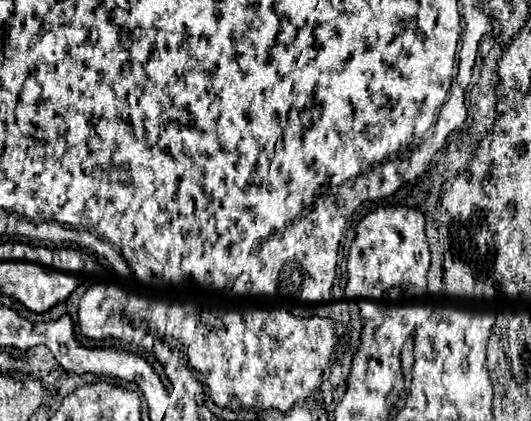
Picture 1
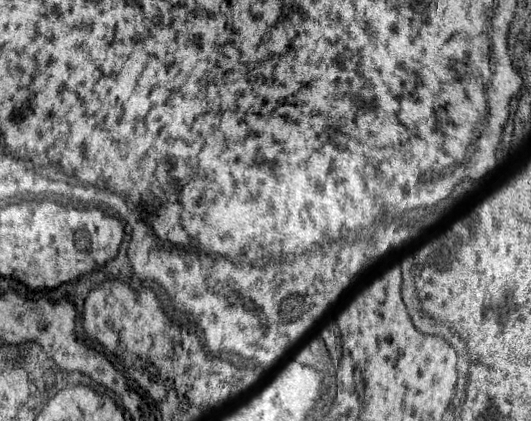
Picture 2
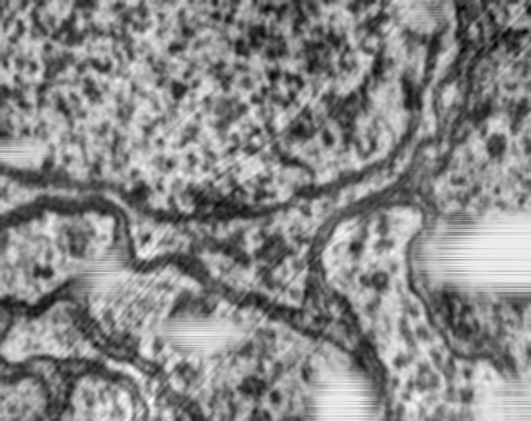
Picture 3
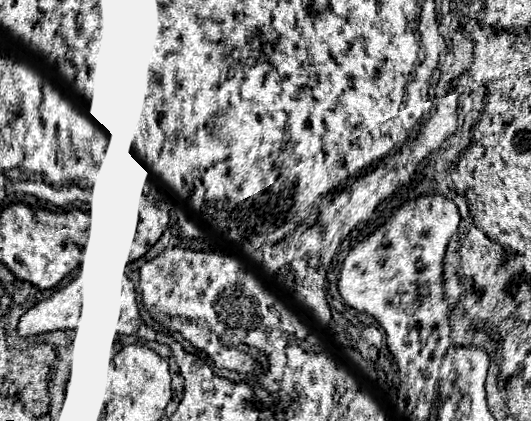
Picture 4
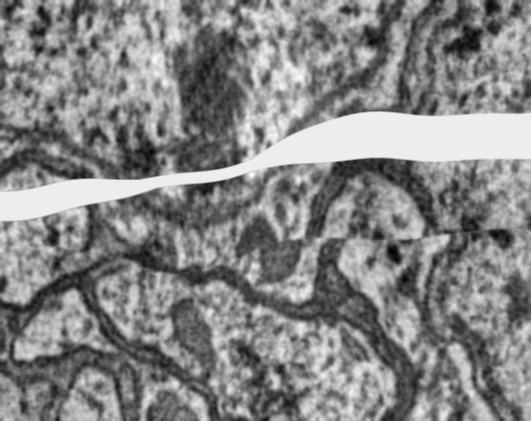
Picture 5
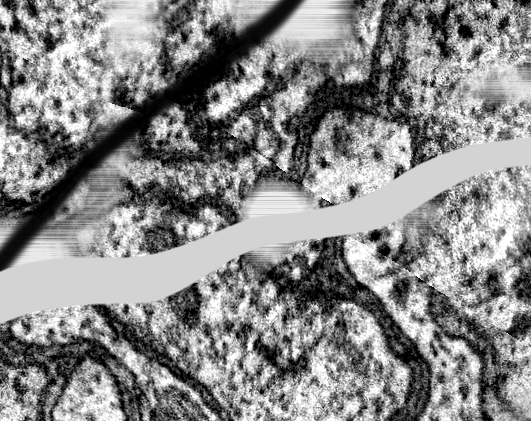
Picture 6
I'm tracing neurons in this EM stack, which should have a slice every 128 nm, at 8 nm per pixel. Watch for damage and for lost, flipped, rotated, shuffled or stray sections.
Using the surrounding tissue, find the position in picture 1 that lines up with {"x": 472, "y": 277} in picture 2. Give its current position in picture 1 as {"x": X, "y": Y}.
{"x": 494, "y": 280}

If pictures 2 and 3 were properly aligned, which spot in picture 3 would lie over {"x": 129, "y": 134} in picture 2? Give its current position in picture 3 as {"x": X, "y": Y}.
{"x": 112, "y": 130}

